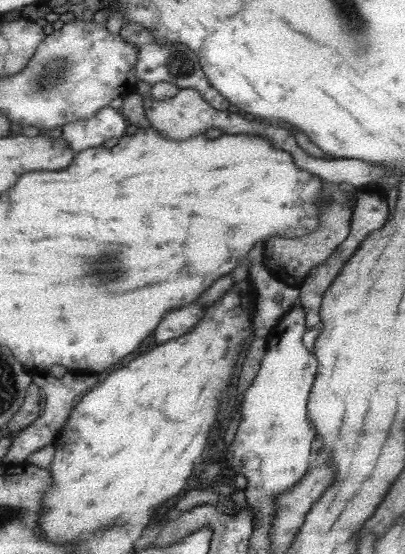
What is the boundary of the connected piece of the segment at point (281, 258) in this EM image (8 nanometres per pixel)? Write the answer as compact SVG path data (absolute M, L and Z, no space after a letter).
M323 183L324 197L319 197L319 227L311 233L298 238L287 239L270 237L264 247L264 257L258 257L269 270L271 275L289 288L298 288L303 284L304 278L319 263L326 261L332 252L350 235L350 221L352 208L348 206L350 196L338 190L334 184Z

